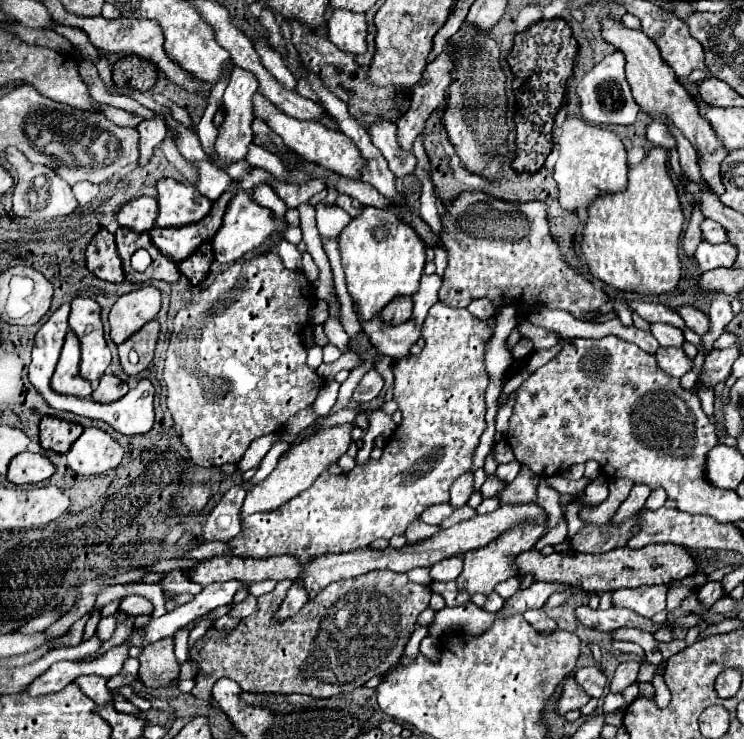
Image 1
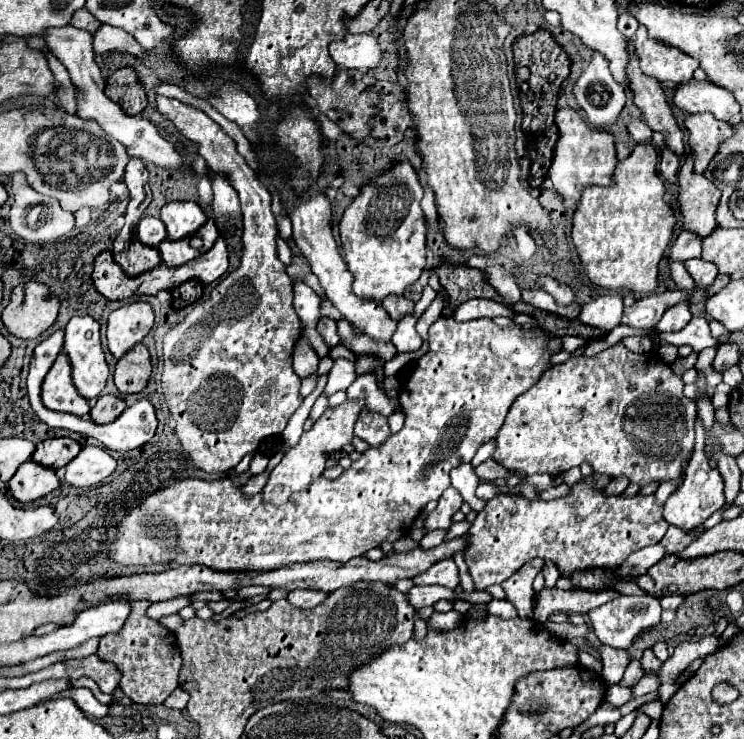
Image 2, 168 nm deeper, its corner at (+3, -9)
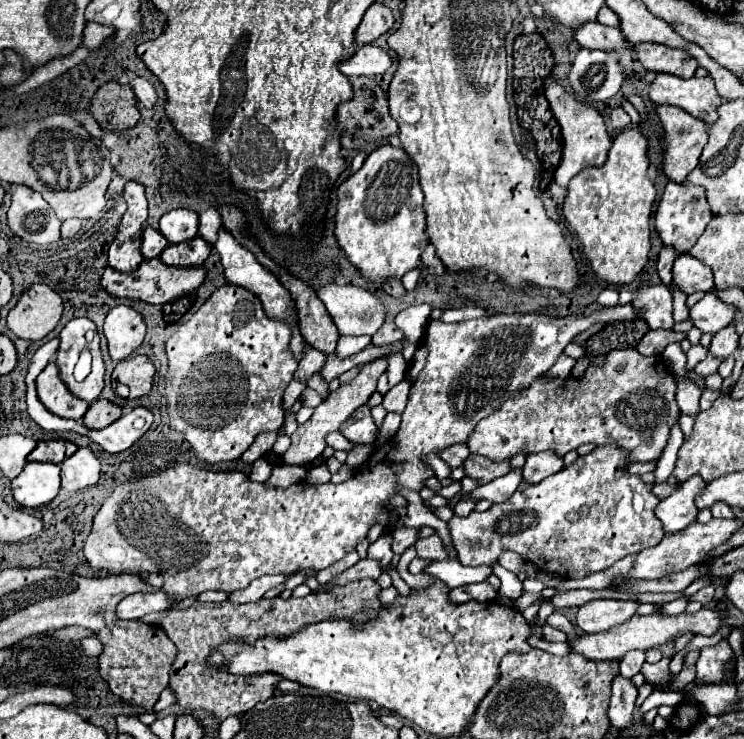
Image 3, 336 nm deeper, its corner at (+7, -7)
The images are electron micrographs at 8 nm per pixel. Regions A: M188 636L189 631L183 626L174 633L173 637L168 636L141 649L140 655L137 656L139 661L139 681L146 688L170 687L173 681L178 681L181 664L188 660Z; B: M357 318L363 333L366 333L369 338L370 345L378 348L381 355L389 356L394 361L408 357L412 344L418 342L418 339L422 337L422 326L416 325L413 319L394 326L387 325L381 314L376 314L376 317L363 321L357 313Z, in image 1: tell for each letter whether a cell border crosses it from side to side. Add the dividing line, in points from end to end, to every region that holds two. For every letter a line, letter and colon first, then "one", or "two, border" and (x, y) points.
A: two, border (173, 637), (173, 653), (180, 665)
B: one

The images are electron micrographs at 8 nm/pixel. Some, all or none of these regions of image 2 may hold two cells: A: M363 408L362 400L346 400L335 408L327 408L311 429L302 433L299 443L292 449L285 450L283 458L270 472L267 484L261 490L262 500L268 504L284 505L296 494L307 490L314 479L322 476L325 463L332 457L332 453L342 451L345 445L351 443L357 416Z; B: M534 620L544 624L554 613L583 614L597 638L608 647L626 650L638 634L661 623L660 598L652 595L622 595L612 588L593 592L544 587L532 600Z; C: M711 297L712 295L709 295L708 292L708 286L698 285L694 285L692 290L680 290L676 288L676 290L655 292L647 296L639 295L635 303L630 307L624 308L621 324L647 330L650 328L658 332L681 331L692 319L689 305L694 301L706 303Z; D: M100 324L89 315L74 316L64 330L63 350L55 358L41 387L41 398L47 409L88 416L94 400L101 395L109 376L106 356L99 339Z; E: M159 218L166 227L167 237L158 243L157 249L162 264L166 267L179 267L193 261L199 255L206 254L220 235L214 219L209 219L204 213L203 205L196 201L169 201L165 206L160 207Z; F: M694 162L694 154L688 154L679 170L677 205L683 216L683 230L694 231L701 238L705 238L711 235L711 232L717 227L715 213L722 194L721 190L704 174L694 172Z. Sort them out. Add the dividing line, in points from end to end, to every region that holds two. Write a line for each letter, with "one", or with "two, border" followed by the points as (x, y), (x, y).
A: one
B: two, border (617, 593), (614, 598), (593, 608), (587, 616)
C: two, border (688, 306), (685, 303), (677, 303), (671, 306), (656, 322), (655, 329)
D: two, border (63, 350), (70, 363), (71, 378), (75, 389), (91, 403)
E: two, border (208, 218), (199, 228), (184, 237), (173, 240), (166, 238)
F: one

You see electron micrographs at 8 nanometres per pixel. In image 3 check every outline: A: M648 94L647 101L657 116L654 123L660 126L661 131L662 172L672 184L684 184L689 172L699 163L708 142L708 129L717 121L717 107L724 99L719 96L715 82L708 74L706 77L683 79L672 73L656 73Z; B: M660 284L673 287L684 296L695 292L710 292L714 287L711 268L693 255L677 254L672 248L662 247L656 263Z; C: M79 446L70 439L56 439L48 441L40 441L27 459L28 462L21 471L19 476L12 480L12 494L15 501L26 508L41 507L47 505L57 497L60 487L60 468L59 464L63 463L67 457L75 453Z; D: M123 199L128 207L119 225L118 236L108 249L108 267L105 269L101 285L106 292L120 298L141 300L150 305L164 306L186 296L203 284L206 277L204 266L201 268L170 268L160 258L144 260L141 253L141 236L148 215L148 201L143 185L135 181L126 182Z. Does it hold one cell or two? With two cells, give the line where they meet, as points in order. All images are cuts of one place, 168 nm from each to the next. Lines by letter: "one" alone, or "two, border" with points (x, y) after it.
A: two, border (652, 105), (654, 103), (671, 104), (682, 108), (699, 120), (709, 124)
B: two, border (678, 254), (671, 267), (672, 286)
C: two, border (28, 462), (43, 461), (58, 464)
D: two, border (144, 260), (128, 271), (117, 270), (108, 266)

